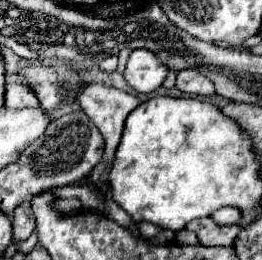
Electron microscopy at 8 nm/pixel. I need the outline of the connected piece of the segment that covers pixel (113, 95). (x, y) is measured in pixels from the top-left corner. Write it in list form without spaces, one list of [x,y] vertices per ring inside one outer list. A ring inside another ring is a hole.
[[[89,83],[89,85],[83,85],[75,91],[75,97],[73,97],[73,103],[79,105],[89,117],[91,121],[97,125],[97,129],[103,133],[105,137],[105,155],[103,155],[102,161],[96,165],[93,169],[89,180],[91,177],[92,183],[100,188],[103,192],[108,192],[110,189],[107,189],[107,173],[111,169],[111,161],[115,159],[115,151],[119,147],[119,141],[121,141],[121,136],[123,133],[125,119],[127,115],[141,103],[137,97],[125,93],[125,91],[119,91],[115,87],[107,87],[107,85],[99,85],[99,83]],[[105,181],[105,182],[102,182]]]

